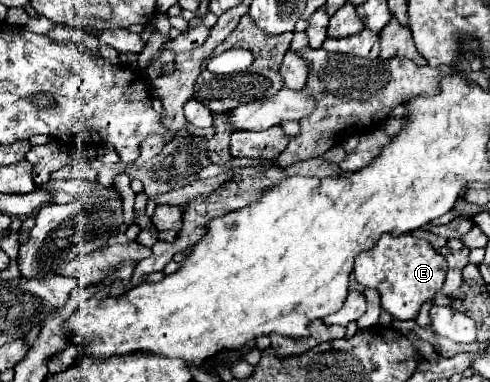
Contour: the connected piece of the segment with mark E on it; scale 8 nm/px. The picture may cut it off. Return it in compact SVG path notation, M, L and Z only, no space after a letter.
M382 235L380 241L356 257L354 277L364 287L374 287L380 293L382 309L388 311L394 319L416 319L420 305L434 297L436 291L444 285L448 263L436 253L426 239L416 239L408 235Z

